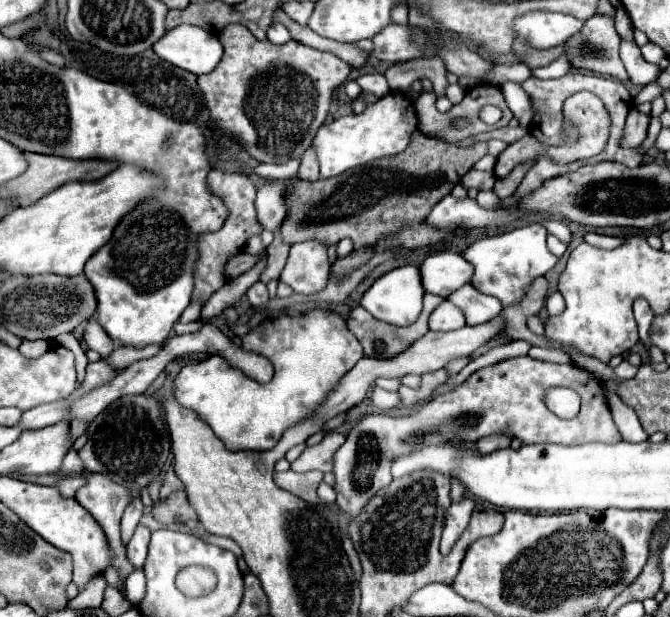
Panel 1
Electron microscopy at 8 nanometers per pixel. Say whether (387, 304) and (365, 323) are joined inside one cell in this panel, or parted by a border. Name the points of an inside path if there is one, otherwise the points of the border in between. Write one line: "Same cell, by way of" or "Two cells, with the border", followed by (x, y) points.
Two cells, with the border (359, 305), (372, 314), (374, 318), (382, 320), (382, 322), (404, 327), (413, 324), (418, 319), (423, 308), (423, 295), (425, 293)

